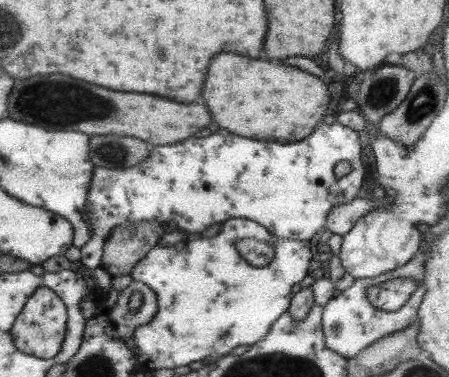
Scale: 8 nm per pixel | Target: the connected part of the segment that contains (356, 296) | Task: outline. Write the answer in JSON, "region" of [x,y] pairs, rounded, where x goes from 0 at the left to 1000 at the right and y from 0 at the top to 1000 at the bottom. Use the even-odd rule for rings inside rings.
{"region":[[[927,674],[922,684],[886,716],[860,721],[831,737],[797,737],[780,761],[762,769],[762,777],[744,782],[731,796],[722,825],[717,825],[717,870],[726,918],[777,952],[831,907],[844,905],[869,883],[895,875],[931,849],[931,817],[949,775],[949,759],[938,745],[944,735],[944,698],[949,698],[949,676]],[[878,737],[913,737],[913,743],[927,748],[927,769],[918,777],[909,801],[880,828],[846,822],[829,812],[815,785],[815,767],[824,759],[842,759],[851,748],[864,748],[864,743],[878,743]]]}

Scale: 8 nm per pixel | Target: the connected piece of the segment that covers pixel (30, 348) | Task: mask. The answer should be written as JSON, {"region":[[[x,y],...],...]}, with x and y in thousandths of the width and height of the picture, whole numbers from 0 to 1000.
{"region":[[[85,761],[53,809],[49,828],[31,851],[24,870],[31,918],[45,934],[67,936],[71,944],[100,952],[120,950],[138,918],[149,867],[149,822],[109,764]]]}

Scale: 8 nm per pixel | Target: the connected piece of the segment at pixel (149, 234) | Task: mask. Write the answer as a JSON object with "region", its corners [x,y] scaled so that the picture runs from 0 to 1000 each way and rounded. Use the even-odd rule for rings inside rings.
{"region":[[[283,584],[263,594],[227,653],[225,711],[247,735],[290,729],[303,700],[354,647],[365,621],[365,594],[350,584]]]}

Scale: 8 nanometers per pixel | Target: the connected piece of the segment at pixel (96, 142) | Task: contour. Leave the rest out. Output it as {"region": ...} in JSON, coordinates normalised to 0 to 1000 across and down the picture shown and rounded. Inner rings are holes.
{"region":[[[198,361],[200,424],[232,446],[285,446],[330,419],[341,387],[298,363]]]}

